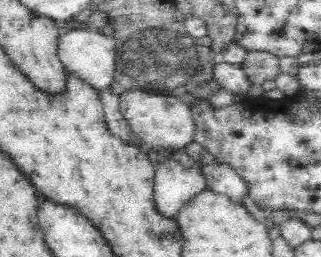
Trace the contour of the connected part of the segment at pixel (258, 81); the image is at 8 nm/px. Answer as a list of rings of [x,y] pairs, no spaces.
[[[251,51],[247,53],[245,60],[241,62],[243,71],[249,75],[249,81],[254,88],[247,93],[249,98],[255,98],[263,94],[263,84],[269,80],[275,80],[281,70],[279,69],[279,57],[270,52]]]

